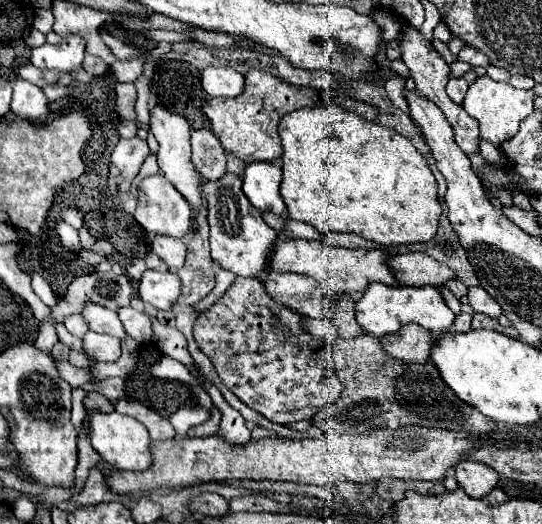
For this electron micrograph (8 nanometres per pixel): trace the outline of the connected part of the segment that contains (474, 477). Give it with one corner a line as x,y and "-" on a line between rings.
470,459
456,463
454,471
458,485
474,499
486,497
486,493
490,493
498,483
498,473
494,473
494,469

